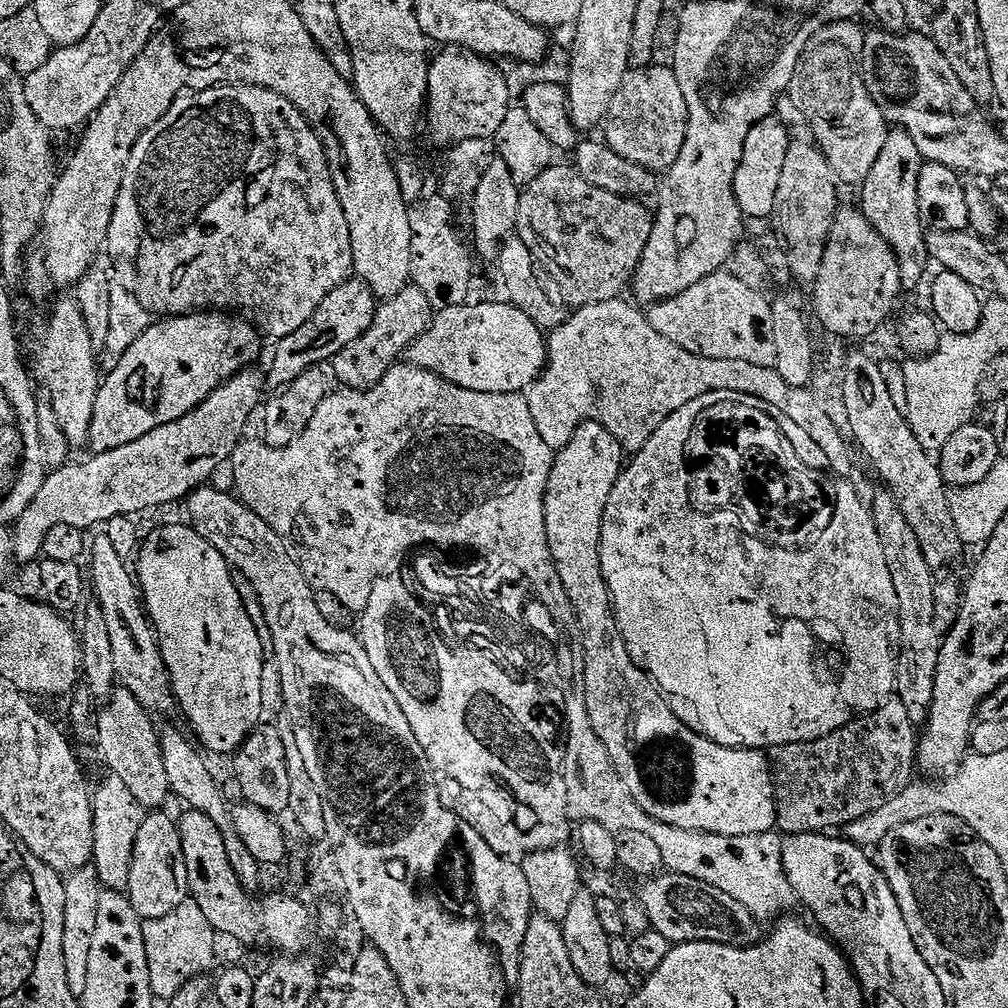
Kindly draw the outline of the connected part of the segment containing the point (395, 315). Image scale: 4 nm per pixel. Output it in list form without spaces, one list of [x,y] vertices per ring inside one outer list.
[[[415,286],[404,288],[402,294],[383,301],[377,307],[374,322],[370,322],[370,330],[366,330],[362,338],[350,342],[346,350],[342,350],[334,357],[330,362],[331,375],[335,379],[337,376],[341,380],[339,383],[346,388],[361,390],[373,388],[386,378],[386,374],[395,364],[401,363],[409,346],[418,338],[422,338],[422,334],[426,334],[426,330],[432,325],[433,315],[430,301],[420,288]]]

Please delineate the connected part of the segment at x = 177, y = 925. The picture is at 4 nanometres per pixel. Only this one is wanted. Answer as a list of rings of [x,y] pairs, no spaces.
[[[189,898],[170,914],[145,920],[142,926],[151,990],[158,1002],[171,1000],[186,982],[209,971],[216,954],[218,934],[195,900]]]

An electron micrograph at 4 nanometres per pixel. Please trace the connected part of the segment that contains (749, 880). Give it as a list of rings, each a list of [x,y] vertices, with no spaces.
[[[657,820],[652,824],[640,824],[640,828],[648,828],[650,838],[654,838],[658,850],[662,850],[664,867],[669,873],[686,875],[717,887],[748,907],[753,916],[780,918],[791,913],[788,911],[792,907],[797,907],[796,895],[782,866],[784,840],[775,831],[723,836],[678,830]]]

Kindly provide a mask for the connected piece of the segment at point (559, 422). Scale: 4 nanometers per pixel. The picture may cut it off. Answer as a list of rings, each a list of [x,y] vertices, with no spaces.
[[[621,298],[577,307],[568,320],[551,329],[547,337],[548,364],[535,384],[527,389],[526,395],[542,440],[552,449],[566,447],[574,438],[578,426],[586,420],[593,420],[606,426],[606,430],[618,438],[625,453],[638,453],[646,442],[650,442],[654,430],[658,430],[666,418],[670,418],[670,414],[682,410],[686,402],[694,402],[694,398],[702,398],[702,394],[718,390],[741,393],[749,400],[762,398],[781,409],[787,417],[796,416],[796,392],[792,392],[794,386],[785,382],[775,368],[754,366],[754,362],[734,362],[690,354],[690,350],[682,350],[682,346],[674,346],[674,342],[662,338],[662,334],[650,326],[647,315],[635,303],[627,304],[626,301]]]

